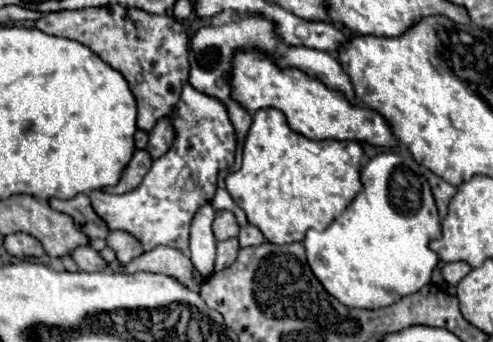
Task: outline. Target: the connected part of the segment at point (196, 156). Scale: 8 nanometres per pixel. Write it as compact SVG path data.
M185 84L171 118L177 138L165 156L153 160L137 190L121 196L101 190L89 194L93 210L105 220L109 230L129 232L143 244L145 252L161 244L185 252L189 248L189 224L195 212L215 196L219 170L233 166L235 132L221 102Z

